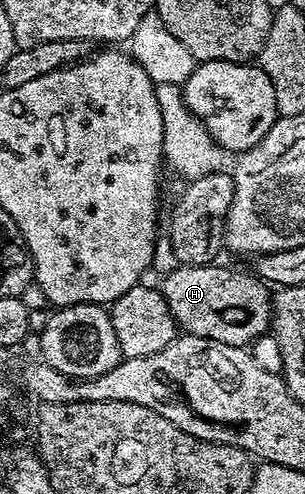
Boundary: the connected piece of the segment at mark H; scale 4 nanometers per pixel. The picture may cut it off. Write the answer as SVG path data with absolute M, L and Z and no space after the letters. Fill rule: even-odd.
M219 263L175 267L164 279L161 292L169 303L169 311L175 316L176 326L192 337L213 339L217 343L250 346L252 341L264 336L271 327L271 298L268 286L250 272L238 273L235 269L222 269Z

